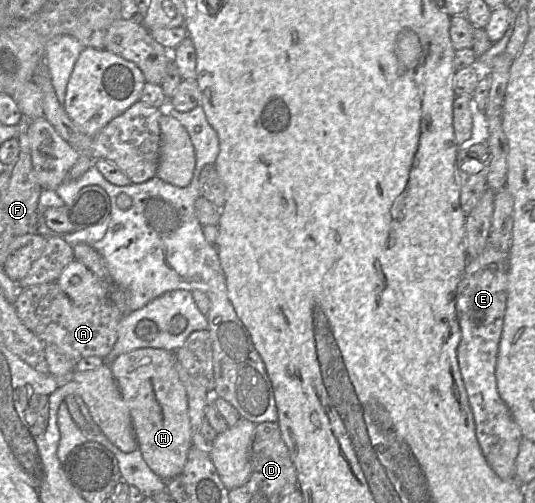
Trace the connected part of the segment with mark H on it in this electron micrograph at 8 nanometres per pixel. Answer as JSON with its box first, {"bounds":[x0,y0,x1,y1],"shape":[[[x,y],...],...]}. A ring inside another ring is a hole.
{"bounds":[109,348,192,481],"shape":[[[139,348],[121,354],[109,366],[129,409],[143,459],[164,481],[174,478],[183,470],[192,444],[187,392],[178,376],[175,352]]]}

